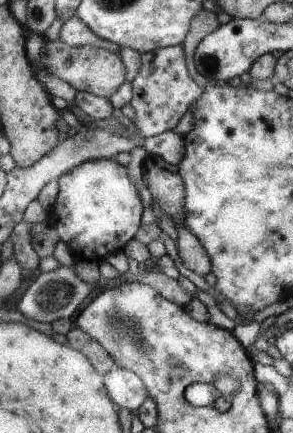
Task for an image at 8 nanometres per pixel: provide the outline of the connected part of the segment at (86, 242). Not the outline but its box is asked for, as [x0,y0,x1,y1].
[47,159,144,263]

